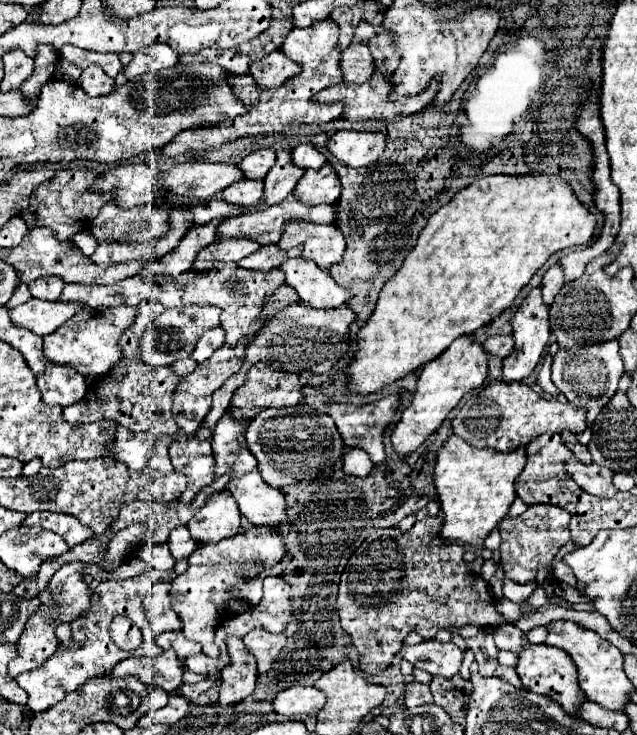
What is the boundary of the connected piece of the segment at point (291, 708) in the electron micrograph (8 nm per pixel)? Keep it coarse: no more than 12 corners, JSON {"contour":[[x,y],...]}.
{"contour":[[292,686],[274,698],[274,712],[314,716],[326,696],[316,686]]}

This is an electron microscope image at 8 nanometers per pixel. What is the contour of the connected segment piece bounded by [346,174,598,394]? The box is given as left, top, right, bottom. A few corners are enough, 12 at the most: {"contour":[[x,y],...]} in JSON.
{"contour":[[492,174],[428,218],[346,368],[376,392],[474,334],[598,216]]}

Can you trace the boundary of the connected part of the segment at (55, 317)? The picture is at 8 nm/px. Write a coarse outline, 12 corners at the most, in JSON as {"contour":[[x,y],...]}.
{"contour":[[28,300],[14,324],[46,336],[84,312],[84,304]]}

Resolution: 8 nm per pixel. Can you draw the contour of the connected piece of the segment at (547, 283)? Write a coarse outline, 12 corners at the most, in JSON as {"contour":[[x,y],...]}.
{"contour":[[550,266],[540,284],[542,300],[552,304],[564,284],[560,266]]}

